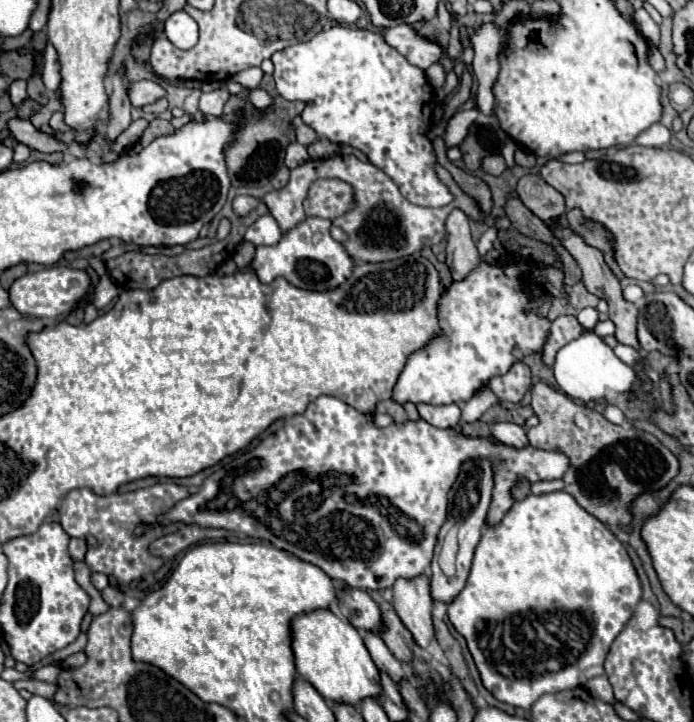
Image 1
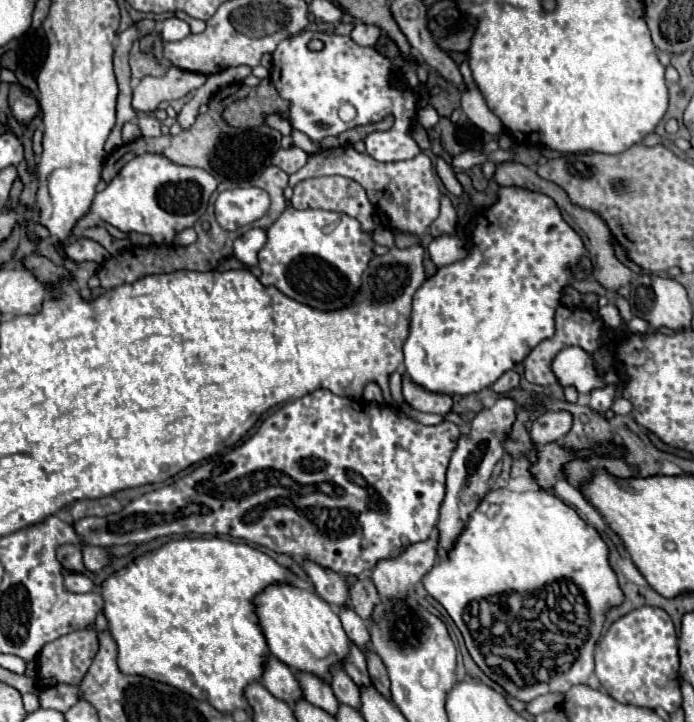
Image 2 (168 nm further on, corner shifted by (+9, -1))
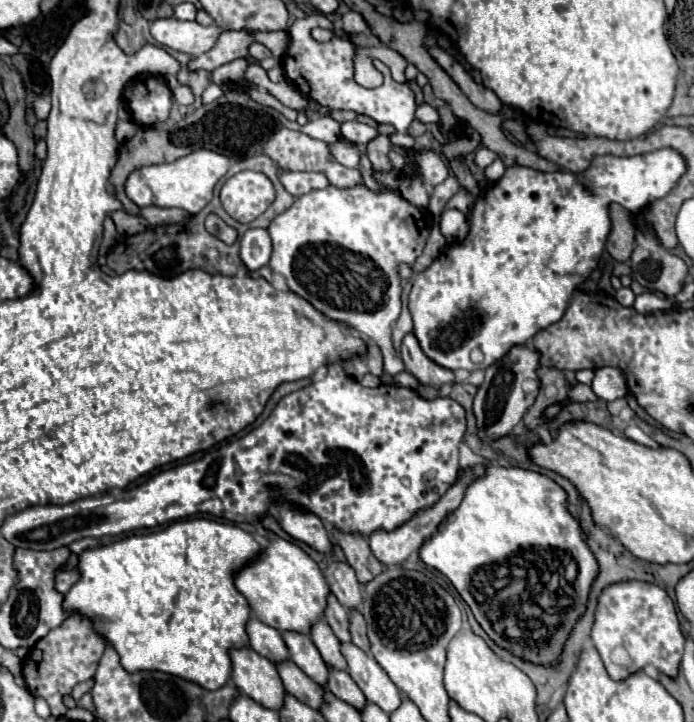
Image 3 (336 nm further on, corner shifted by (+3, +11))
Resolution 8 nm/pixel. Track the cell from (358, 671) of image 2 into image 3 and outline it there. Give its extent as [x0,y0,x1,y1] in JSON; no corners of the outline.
[326,594,352,642]

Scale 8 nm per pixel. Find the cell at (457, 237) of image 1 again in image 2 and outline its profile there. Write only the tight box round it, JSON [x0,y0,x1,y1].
[430,196,456,236]

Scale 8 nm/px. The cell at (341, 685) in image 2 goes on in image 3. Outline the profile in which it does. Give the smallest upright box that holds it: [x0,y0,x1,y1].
[310,620,348,670]

